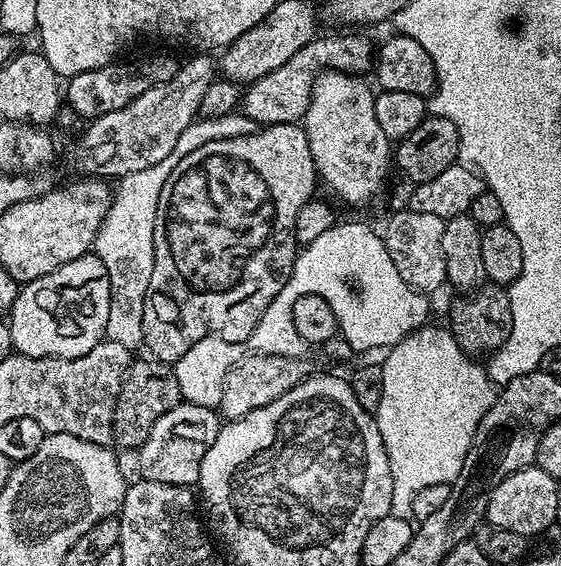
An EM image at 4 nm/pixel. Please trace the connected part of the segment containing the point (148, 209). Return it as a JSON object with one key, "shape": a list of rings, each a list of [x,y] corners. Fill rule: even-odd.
{"shape":[[[242,111],[227,113],[221,117],[200,117],[192,121],[190,127],[186,127],[186,131],[182,131],[182,136],[178,138],[174,151],[170,151],[170,155],[166,155],[166,159],[162,159],[162,163],[154,163],[154,167],[146,167],[146,171],[134,171],[134,175],[119,178],[117,185],[120,186],[115,186],[112,206],[98,231],[94,246],[96,256],[102,259],[106,271],[110,275],[110,291],[112,292],[110,315],[106,319],[106,331],[104,332],[107,340],[122,343],[122,347],[126,347],[130,351],[136,351],[136,348],[139,350],[143,346],[142,319],[148,298],[150,275],[154,271],[154,223],[158,215],[158,195],[162,195],[162,187],[166,183],[166,179],[170,179],[170,171],[174,171],[174,167],[178,167],[178,163],[182,159],[186,159],[186,155],[190,155],[190,151],[198,151],[198,147],[202,147],[214,139],[238,139],[242,135],[254,135],[257,128],[256,121],[245,116]]]}

